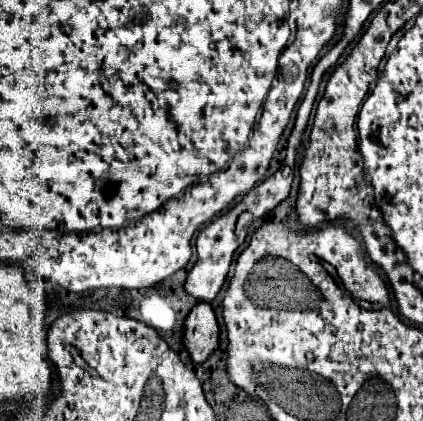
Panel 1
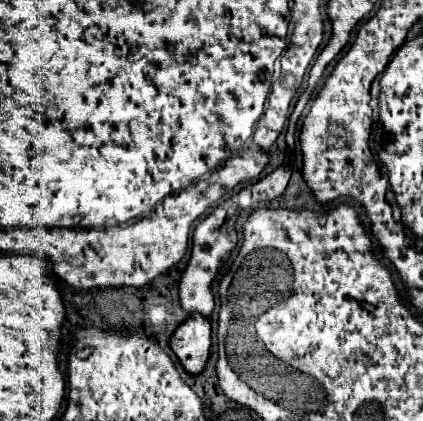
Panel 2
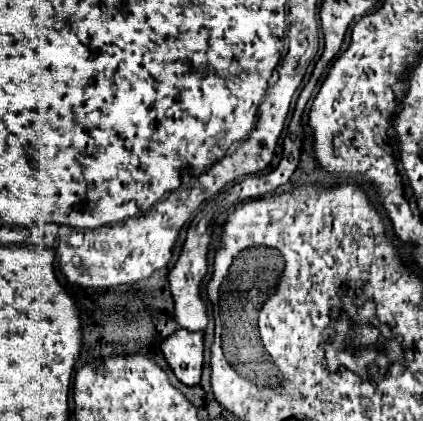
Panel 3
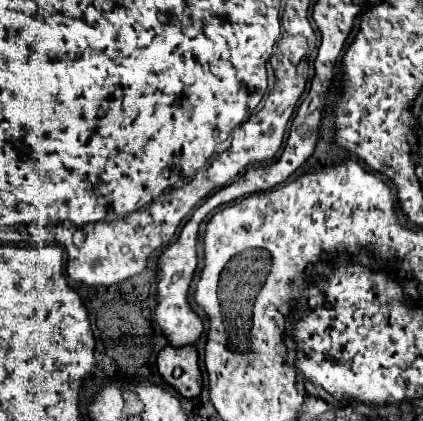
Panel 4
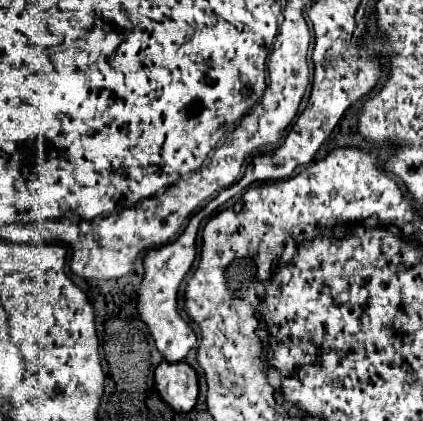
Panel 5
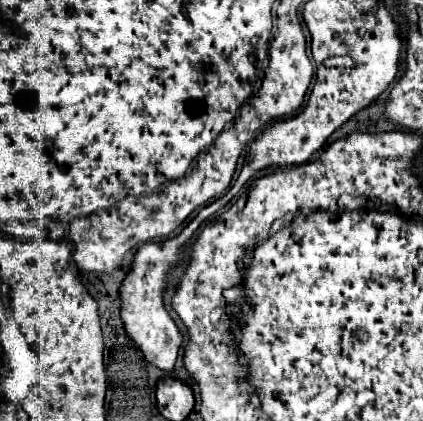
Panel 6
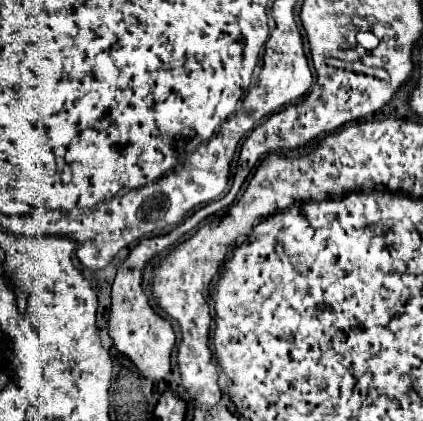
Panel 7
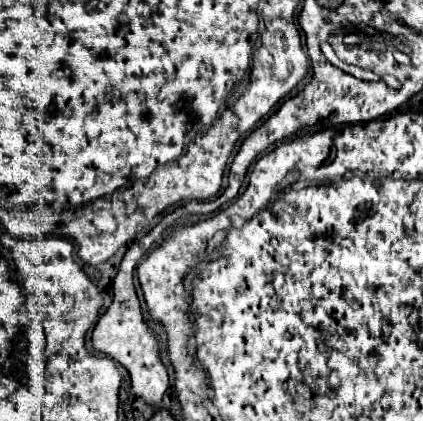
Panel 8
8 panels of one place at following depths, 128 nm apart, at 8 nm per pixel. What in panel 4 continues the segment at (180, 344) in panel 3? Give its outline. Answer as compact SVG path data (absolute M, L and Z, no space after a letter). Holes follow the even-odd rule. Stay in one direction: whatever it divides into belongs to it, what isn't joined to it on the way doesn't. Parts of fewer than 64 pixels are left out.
M166 346L156 360L158 372L166 384L170 384L184 398L192 400L202 390L202 374L198 368L198 356L192 348Z

